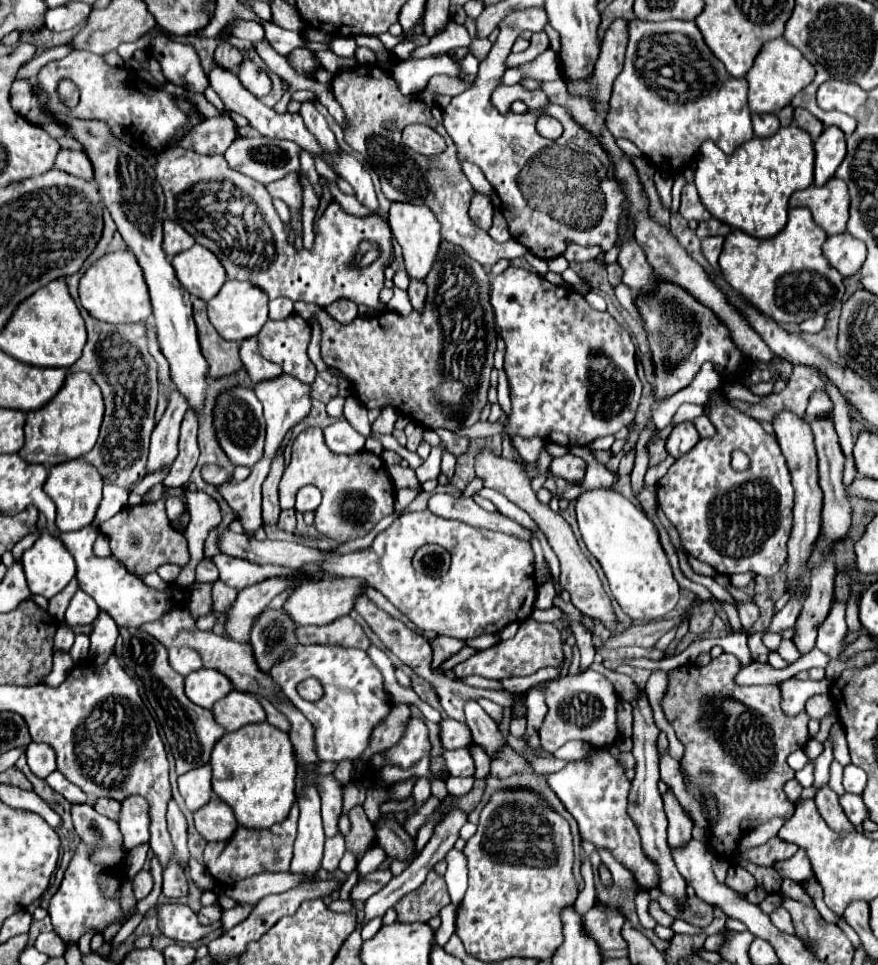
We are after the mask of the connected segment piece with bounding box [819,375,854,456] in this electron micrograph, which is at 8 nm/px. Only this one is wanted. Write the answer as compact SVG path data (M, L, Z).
M819 375L820 379L826 384L827 394L831 399L833 408L833 423L839 438L839 443L844 455L852 455L854 438L851 431L851 420L849 418L849 407L845 398L827 377Z

